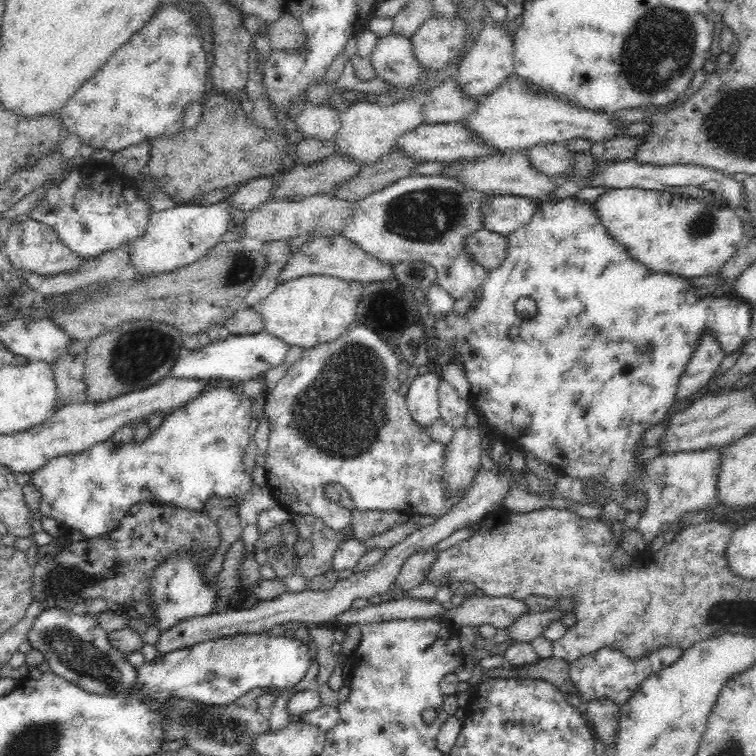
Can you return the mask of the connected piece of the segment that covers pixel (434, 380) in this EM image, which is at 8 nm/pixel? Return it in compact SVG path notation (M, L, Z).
M430 370L429 373L418 375L410 384L406 394L407 409L421 427L428 428L441 418L439 413L439 382L440 373Z

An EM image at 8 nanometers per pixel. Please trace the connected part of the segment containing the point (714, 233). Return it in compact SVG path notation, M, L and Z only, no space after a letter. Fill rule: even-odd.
M642 188L611 189L595 201L595 207L600 222L607 228L608 234L620 245L624 245L634 260L645 264L654 272L670 272L688 279L717 274L744 245L746 238L746 228L734 209L674 193Z

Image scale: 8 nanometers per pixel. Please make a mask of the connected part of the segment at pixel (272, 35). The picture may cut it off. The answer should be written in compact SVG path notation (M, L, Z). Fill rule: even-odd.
M288 11L270 24L267 35L271 40L271 48L278 50L300 50L304 46L304 29L294 15Z

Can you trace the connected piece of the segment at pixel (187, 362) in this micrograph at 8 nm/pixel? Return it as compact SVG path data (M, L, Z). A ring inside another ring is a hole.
M266 329L253 335L234 336L229 335L226 340L214 342L190 352L186 358L180 358L178 364L174 364L170 376L180 379L210 380L221 378L222 380L247 381L254 376L262 376L263 372L282 364L288 345L284 341L269 335Z

